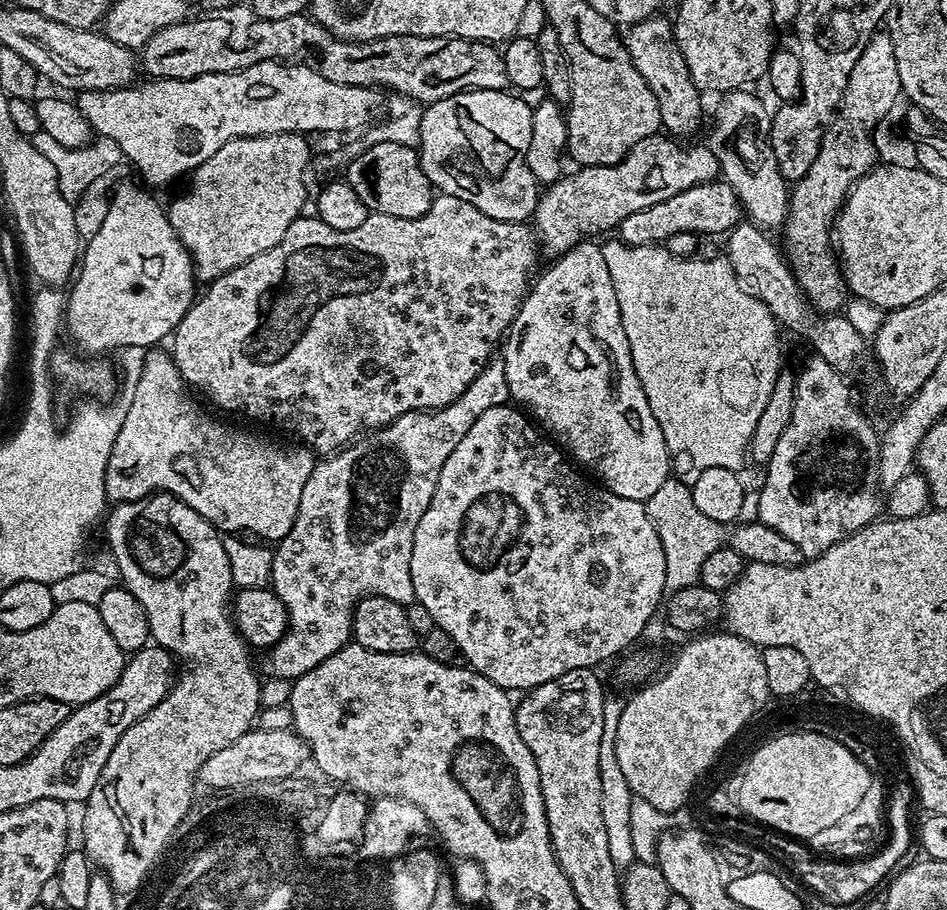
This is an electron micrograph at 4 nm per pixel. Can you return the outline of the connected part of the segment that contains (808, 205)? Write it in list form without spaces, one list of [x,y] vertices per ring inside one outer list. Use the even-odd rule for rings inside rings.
[[[878,30],[850,70],[846,94],[830,130],[826,130],[826,138],[822,138],[814,166],[810,166],[801,180],[795,181],[788,197],[788,217],[782,229],[782,255],[792,269],[792,277],[804,291],[805,300],[821,314],[836,314],[843,309],[840,307],[846,297],[846,285],[834,247],[834,225],[852,187],[877,163],[873,140],[875,128],[900,91],[892,40],[885,31]]]

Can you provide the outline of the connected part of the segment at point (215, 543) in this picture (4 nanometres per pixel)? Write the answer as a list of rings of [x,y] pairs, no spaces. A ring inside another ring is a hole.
[[[157,494],[147,496],[144,500],[131,500],[125,504],[116,504],[113,509],[112,513],[110,513],[111,511],[107,513],[107,516],[109,515],[108,525],[104,528],[104,536],[108,539],[112,560],[116,563],[121,578],[124,579],[121,580],[123,587],[128,588],[130,594],[134,594],[134,598],[138,598],[138,602],[142,602],[142,610],[146,610],[146,618],[150,622],[150,637],[154,641],[155,647],[165,648],[167,652],[172,653],[177,661],[188,660],[184,673],[181,676],[179,673],[175,677],[172,689],[168,691],[166,698],[162,698],[162,702],[158,702],[158,706],[151,708],[141,720],[134,722],[134,726],[130,726],[130,730],[126,730],[126,734],[122,734],[122,738],[118,738],[114,750],[110,750],[110,758],[106,758],[106,766],[102,766],[102,774],[98,774],[98,782],[94,782],[94,790],[90,790],[88,799],[83,805],[83,808],[85,807],[83,851],[93,865],[108,877],[115,891],[123,894],[125,890],[135,888],[136,884],[139,883],[144,869],[148,868],[148,864],[151,864],[152,858],[159,851],[165,836],[168,836],[172,826],[179,820],[181,812],[184,812],[185,804],[188,804],[189,789],[200,774],[198,765],[204,760],[204,757],[217,754],[218,750],[225,749],[226,746],[237,741],[257,723],[255,722],[256,715],[262,711],[260,703],[262,680],[261,677],[256,677],[256,668],[252,665],[251,658],[248,657],[249,645],[241,636],[236,628],[236,621],[232,618],[230,601],[234,596],[234,585],[231,578],[230,559],[224,549],[221,533],[217,532],[216,527],[210,522],[206,522],[206,518],[202,518],[202,514],[198,514],[198,510],[190,510],[190,506],[186,506],[186,502],[176,500],[167,494]]]

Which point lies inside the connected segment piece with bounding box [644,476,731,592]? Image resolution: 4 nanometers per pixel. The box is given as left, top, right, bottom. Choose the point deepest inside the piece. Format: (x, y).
(688, 537)

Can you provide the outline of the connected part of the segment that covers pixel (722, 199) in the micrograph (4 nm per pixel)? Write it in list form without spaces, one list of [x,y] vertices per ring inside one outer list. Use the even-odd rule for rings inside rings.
[[[711,180],[698,186],[690,186],[690,190],[682,190],[674,194],[674,198],[666,198],[666,202],[654,202],[654,206],[646,206],[646,210],[638,210],[638,214],[630,214],[630,218],[622,218],[618,229],[618,239],[620,243],[634,246],[644,246],[646,244],[656,244],[657,242],[668,242],[671,236],[680,236],[683,232],[701,232],[704,236],[716,236],[727,233],[733,226],[741,223],[742,209],[740,200],[732,192],[732,189],[724,186],[721,192],[716,192],[718,186],[716,180]]]

